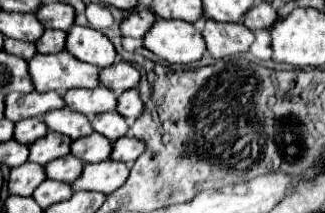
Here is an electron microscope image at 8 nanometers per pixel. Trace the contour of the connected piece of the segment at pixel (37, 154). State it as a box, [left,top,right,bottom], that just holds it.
[27,131,71,165]

